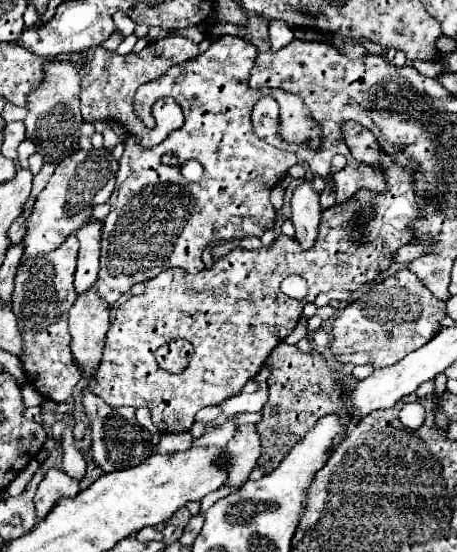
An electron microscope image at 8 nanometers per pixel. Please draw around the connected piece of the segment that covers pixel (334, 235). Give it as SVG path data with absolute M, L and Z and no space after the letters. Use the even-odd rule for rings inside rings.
M356 121L342 125L342 137L358 161L384 161L388 191L378 195L362 189L356 193L356 201L326 209L316 245L310 251L302 251L296 239L278 237L270 247L256 251L234 249L202 273L185 274L180 268L172 267L150 279L142 295L130 297L116 311L100 365L90 379L92 393L112 407L148 407L152 423L162 433L190 431L198 409L220 405L224 399L242 391L244 383L262 369L272 349L294 331L302 307L318 293L332 289L356 291L366 283L374 283L390 267L394 251L414 239L408 229L418 219L418 207L410 169L396 167L392 157L380 151L376 137ZM354 211L374 211L374 217L366 225L368 245L350 241ZM290 275L300 275L308 283L308 295L300 301L280 291L280 283ZM172 337L188 339L194 345L194 357L180 375L160 369L154 361L154 351Z

